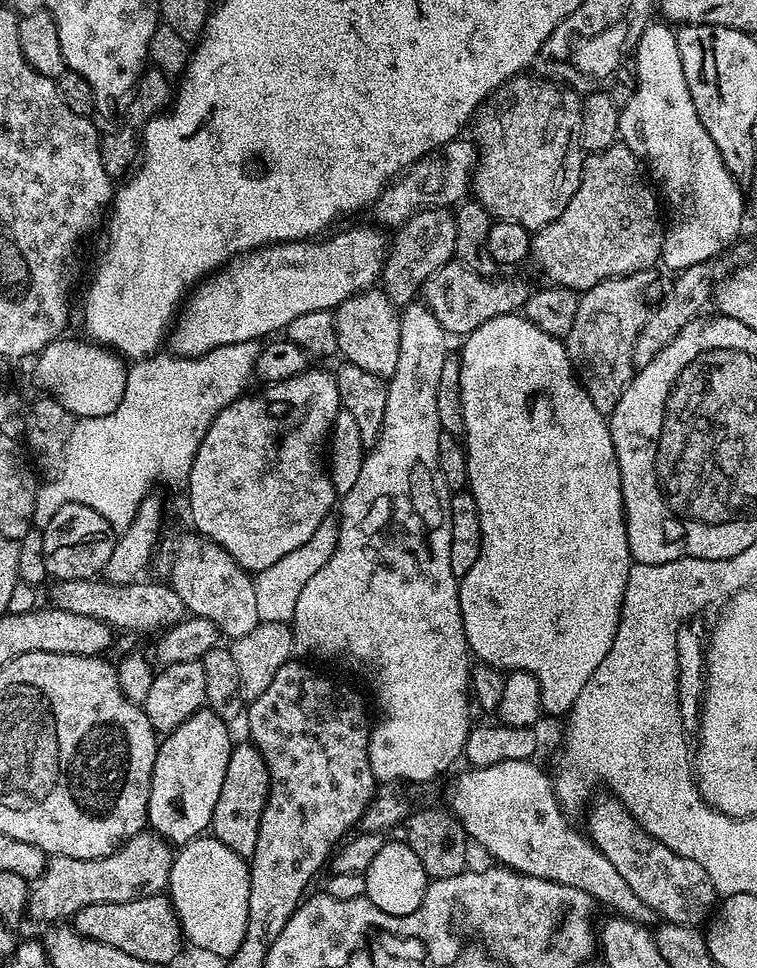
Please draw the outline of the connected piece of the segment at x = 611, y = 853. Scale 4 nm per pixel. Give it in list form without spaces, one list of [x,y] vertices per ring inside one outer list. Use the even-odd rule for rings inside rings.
[[[615,807],[590,809],[588,824],[596,831],[595,845],[626,878],[634,894],[669,924],[696,926],[701,923],[699,920],[707,921],[717,903],[718,893],[706,870],[702,870],[698,862],[682,858],[674,854],[674,850],[659,844],[624,807]]]

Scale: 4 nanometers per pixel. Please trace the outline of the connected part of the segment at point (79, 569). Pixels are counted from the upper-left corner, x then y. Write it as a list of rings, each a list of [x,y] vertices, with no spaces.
[[[67,504],[50,518],[50,522],[42,529],[44,541],[42,550],[46,558],[46,570],[53,581],[58,580],[90,580],[103,573],[106,562],[110,562],[110,554],[114,550],[118,536],[98,514],[98,510],[90,510],[85,504]]]

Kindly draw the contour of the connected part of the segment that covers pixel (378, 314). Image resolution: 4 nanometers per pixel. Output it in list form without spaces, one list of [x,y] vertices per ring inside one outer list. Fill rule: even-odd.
[[[383,290],[357,292],[335,309],[338,352],[345,361],[362,366],[370,374],[391,378],[394,366],[398,366],[400,345],[400,312],[394,310],[390,298]]]

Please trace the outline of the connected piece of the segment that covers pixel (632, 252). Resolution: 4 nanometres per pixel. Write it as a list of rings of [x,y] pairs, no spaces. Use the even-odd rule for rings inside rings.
[[[623,142],[585,155],[580,185],[566,210],[545,228],[535,229],[531,263],[540,267],[549,285],[572,288],[581,294],[611,276],[655,269],[661,263],[666,231],[656,200],[658,204],[657,193],[646,179],[640,161]]]

